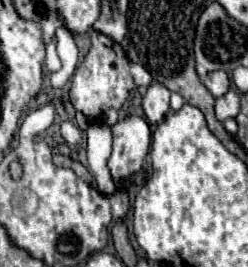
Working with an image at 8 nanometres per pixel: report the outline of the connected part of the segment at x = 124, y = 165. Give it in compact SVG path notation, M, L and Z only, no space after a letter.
M126 115L112 127L112 155L108 167L114 179L124 179L142 169L150 147L150 125L138 115Z

